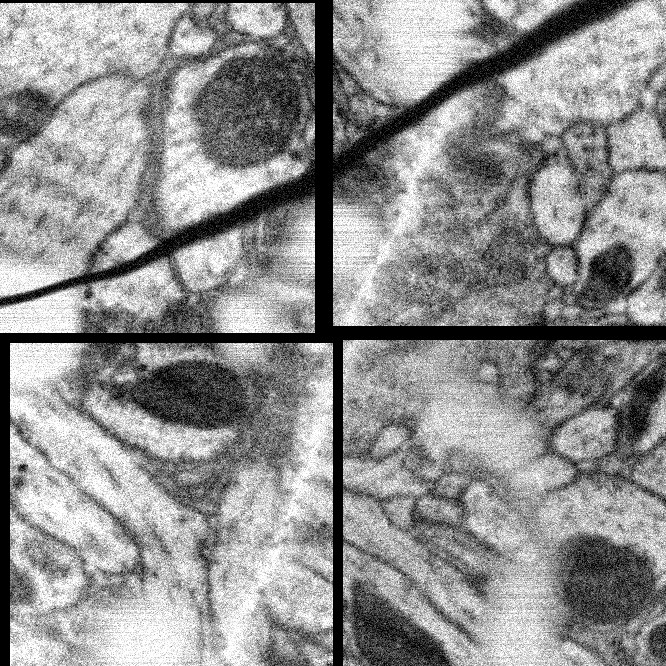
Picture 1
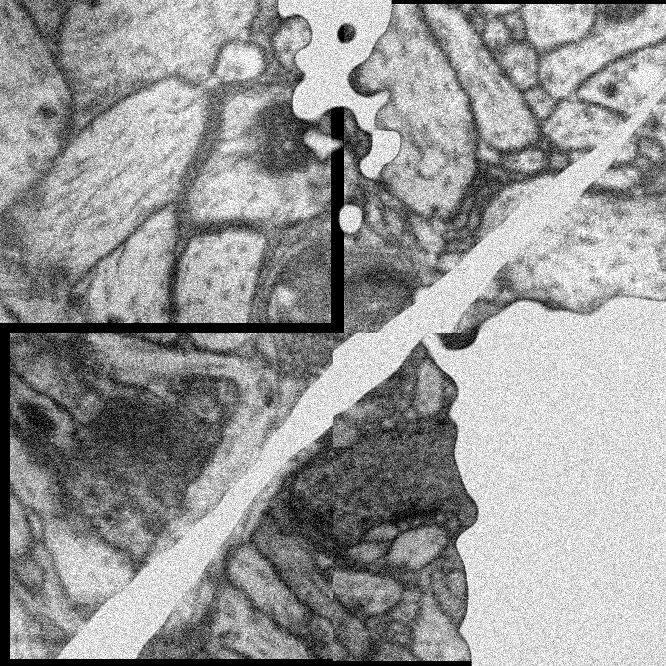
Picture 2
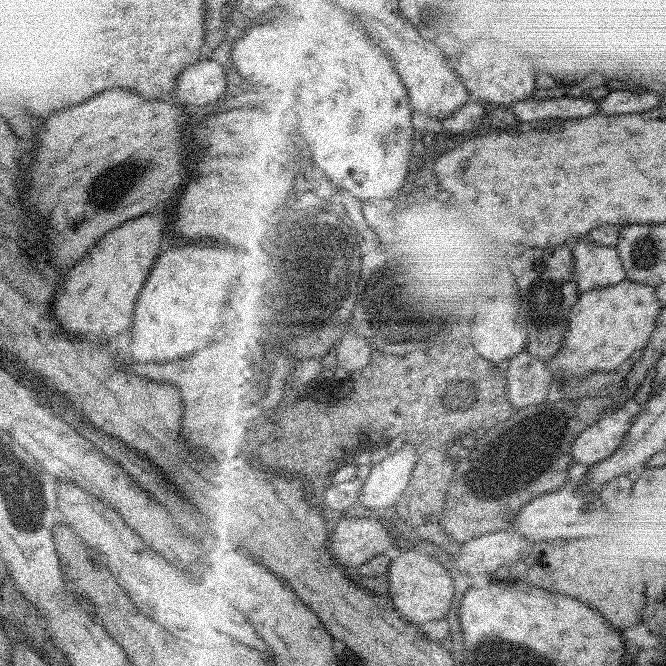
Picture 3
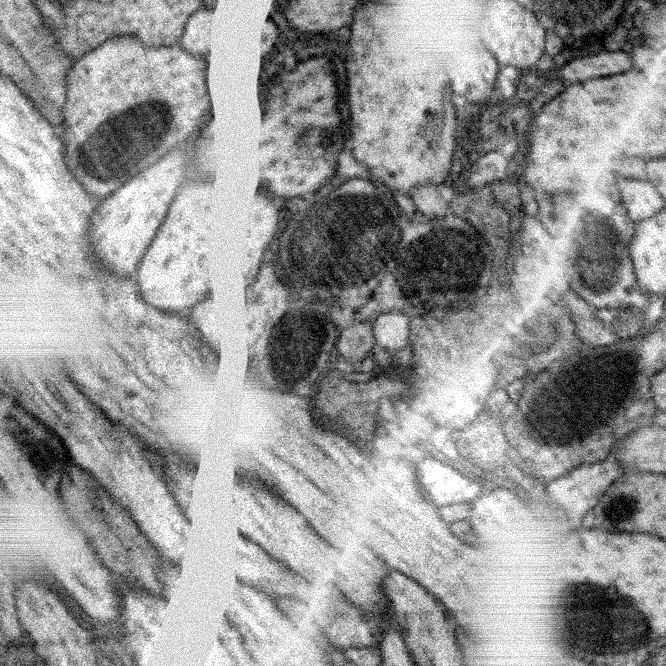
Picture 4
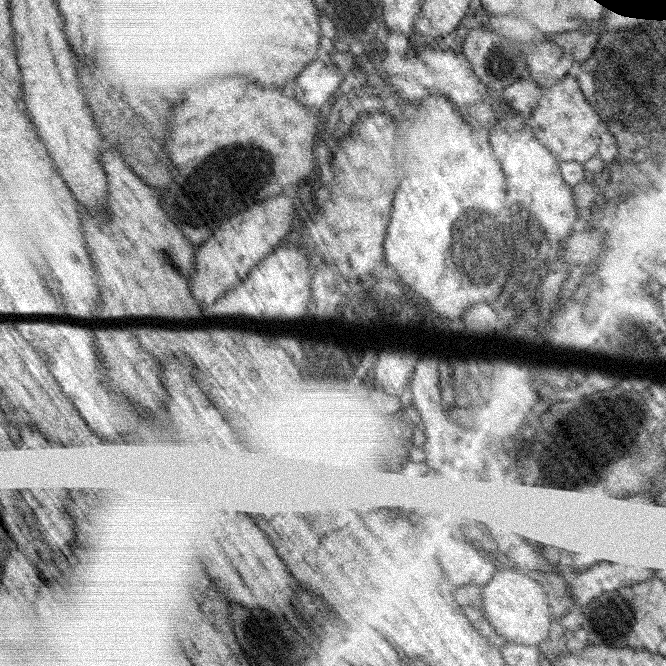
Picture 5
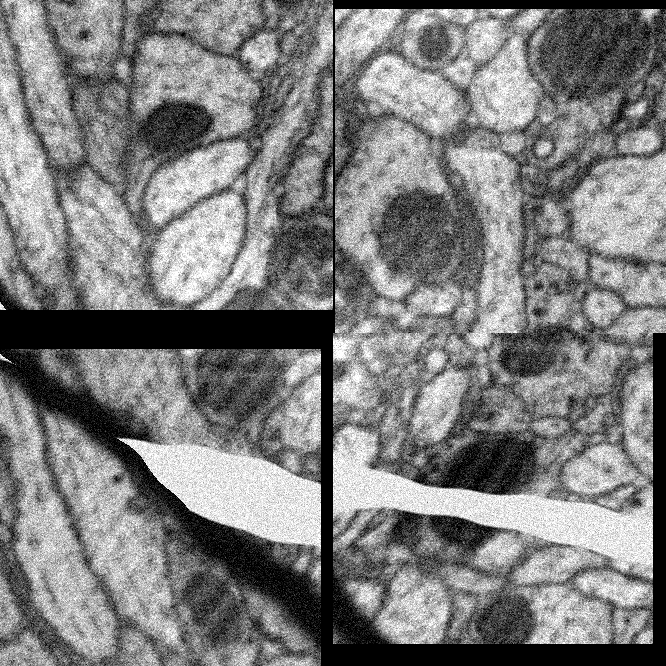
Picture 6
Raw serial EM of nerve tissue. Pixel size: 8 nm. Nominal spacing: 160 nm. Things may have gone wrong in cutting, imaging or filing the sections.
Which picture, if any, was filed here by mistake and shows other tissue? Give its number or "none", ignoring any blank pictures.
none

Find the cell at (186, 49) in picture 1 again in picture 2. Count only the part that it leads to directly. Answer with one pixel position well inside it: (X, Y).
(237, 62)

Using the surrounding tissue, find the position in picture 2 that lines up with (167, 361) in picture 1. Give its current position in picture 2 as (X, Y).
(131, 403)

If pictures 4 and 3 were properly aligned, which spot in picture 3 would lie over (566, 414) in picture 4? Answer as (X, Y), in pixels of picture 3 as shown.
(502, 469)

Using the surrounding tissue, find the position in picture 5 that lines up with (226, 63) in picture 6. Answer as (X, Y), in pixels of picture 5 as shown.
(297, 89)

